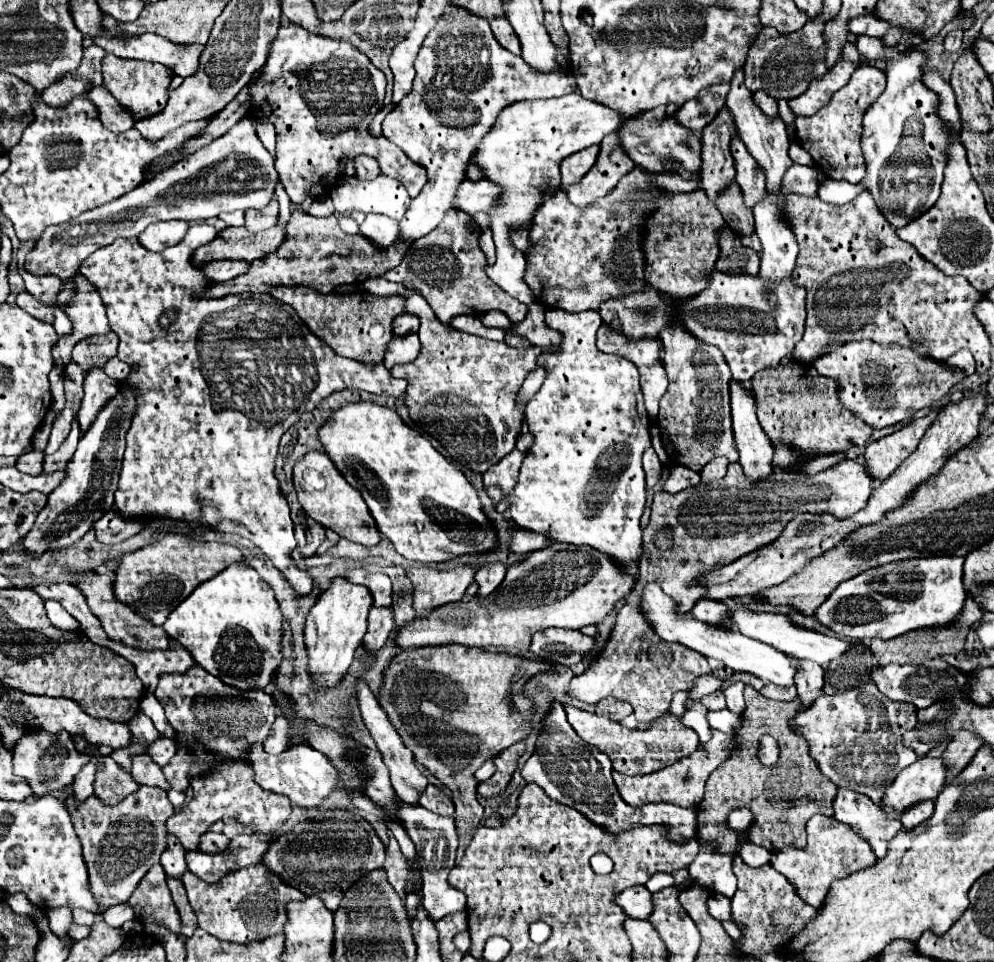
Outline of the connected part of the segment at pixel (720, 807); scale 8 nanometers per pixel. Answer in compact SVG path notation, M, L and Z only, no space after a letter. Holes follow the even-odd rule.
M750 685L744 691L744 699L746 711L742 713L742 727L736 735L740 747L730 755L730 759L712 771L706 783L704 799L696 809L698 839L700 843L712 843L718 851L732 855L736 847L740 847L740 833L728 827L728 815L734 809L748 807L754 815L752 827L744 831L744 839L748 839L748 843L760 845L768 851L790 845L804 847L806 821L816 813L832 815L832 801L838 791L838 787L816 767L816 761L808 755L808 743L804 743L796 727L792 727L792 719L796 719L800 711L806 711L806 707L798 697L794 701L766 699ZM764 733L770 733L780 745L780 761L772 767L764 767L756 759L758 741Z

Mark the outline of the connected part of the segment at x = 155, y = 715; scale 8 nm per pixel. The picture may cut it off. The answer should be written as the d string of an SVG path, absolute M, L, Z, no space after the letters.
M150 691L144 693L144 699L140 699L140 711L152 719L152 723L156 725L156 729L158 729L162 735L166 735L166 737L170 737L170 739L176 739L176 733L172 731L166 715L164 715L164 709L160 707L158 699L154 697L154 693L150 693Z

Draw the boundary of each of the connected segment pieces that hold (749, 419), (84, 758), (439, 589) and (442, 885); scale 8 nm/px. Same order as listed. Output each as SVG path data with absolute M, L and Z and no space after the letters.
M738 381L730 383L730 401L736 449L740 453L738 463L742 465L746 479L768 479L772 471L772 445L758 423L756 403Z
M32 731L28 737L20 739L14 749L14 775L24 777L28 785L32 785L32 797L40 797L44 793L60 791L74 783L78 771L90 763L92 757L86 753L78 753L70 735L62 731L60 735L50 735L44 731Z
M460 565L454 569L438 571L436 567L408 567L406 573L414 583L414 611L424 615L428 609L460 601L466 589L474 583L478 565Z
M420 863L422 869L422 893L424 893L424 901L422 907L428 911L428 917L432 921L454 913L454 911L464 911L466 909L466 899L462 891L456 891L456 887L452 887L444 879L444 871L436 871L440 867L436 867L436 863Z

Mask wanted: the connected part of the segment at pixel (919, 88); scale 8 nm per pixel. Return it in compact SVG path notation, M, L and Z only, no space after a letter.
M858 35L854 39L854 45L858 49L858 53L866 59L884 59L886 67L886 89L882 91L882 95L868 107L866 115L864 115L864 133L862 133L862 147L864 147L864 159L866 159L866 177L862 179L862 183L851 184L844 180L824 179L818 191L818 197L826 203L836 203L843 205L852 201L861 192L867 191L874 197L880 213L888 219L888 223L894 229L904 227L906 223L910 223L912 219L916 219L918 215L922 215L924 211L930 209L930 205L934 205L940 197L940 185L944 179L944 167L948 163L948 155L946 155L946 145L950 145L950 131L946 129L944 121L938 117L938 97L936 93L928 91L928 87L924 87L920 75L924 71L926 65L926 51L918 49L918 47L908 47L908 49L898 49L898 45L886 45L882 37L866 37L866 35Z

